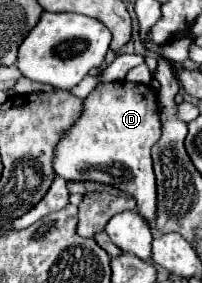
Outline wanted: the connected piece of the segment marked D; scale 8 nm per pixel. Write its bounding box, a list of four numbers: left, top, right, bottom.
[54,82,162,224]

